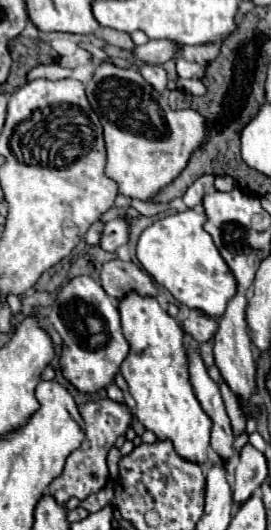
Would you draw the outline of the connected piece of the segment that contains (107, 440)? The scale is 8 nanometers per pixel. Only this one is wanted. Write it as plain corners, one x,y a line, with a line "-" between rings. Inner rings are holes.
98,399
98,401
90,401
86,405
80,407
80,415
84,419
84,441
82,445
66,459
66,467
62,471
60,477
56,477
50,485
48,485
48,493
58,501
58,503
66,503
70,497
78,497
78,499
86,499
88,495
100,491
106,485
108,479
108,469
106,469
106,455
108,449
116,443
116,439
120,435
126,433
130,421
132,421
132,413
128,411
126,405
118,405
110,399

